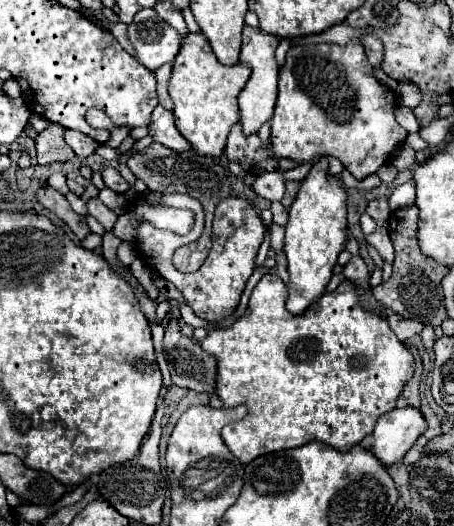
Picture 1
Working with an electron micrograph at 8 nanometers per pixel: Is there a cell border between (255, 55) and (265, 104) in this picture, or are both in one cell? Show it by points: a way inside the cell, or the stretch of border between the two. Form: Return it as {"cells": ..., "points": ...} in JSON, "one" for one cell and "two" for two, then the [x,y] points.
{"cells":"one","points":[[266,80]]}

